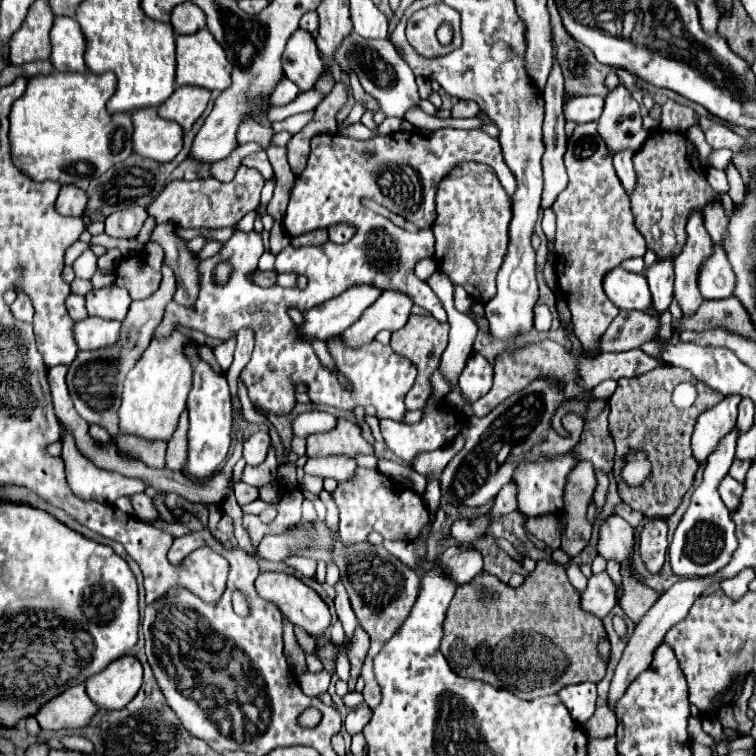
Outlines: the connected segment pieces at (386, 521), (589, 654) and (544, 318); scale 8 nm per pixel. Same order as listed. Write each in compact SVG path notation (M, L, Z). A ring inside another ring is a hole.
M356 469L356 477L338 483L332 493L340 513L340 537L344 543L364 541L370 531L378 531L384 539L412 541L428 521L428 511L418 493L402 485L394 485L386 475L374 469Z
M538 561L536 571L530 573L530 577L520 589L510 589L496 575L490 575L486 571L478 573L472 583L466 583L456 589L442 627L442 655L446 657L448 665L456 675L490 683L496 689L512 691L520 699L544 697L572 683L600 683L606 675L606 661L598 653L598 643L606 637L606 629L598 617L580 609L580 593L570 585L564 567L560 567L558 563ZM486 587L492 593L496 591L496 599L478 599L480 589Z
M536 305L534 307L534 329L536 331L548 331L552 323L552 313L548 311L546 305Z

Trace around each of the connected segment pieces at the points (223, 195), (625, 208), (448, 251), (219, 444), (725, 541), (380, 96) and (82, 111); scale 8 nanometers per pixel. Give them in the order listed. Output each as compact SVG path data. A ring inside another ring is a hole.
M240 167L236 177L228 183L220 183L212 177L196 179L196 181L170 181L164 191L156 197L156 201L148 207L148 217L160 223L174 223L178 227L234 227L248 211L256 209L260 203L260 191L264 187L264 177L256 173L256 169Z
M594 121L584 123L584 125L576 125L572 135L568 137L568 149L564 155L564 165L566 165L570 181L568 181L568 187L558 195L558 199L552 205L552 211L556 215L556 249L558 249L556 275L558 275L558 285L562 289L562 295L566 297L568 309L572 313L574 335L584 345L584 349L588 353L586 357L596 357L600 335L608 329L612 319L618 315L618 307L606 297L606 293L602 289L602 279L612 267L618 267L624 259L644 257L646 241L640 235L640 231L634 227L634 215L630 211L630 199L628 199L628 195L626 195L624 187L620 185L620 179L614 171L610 151L596 137L596 123Z
M460 167L456 173L448 173L440 189L436 191L436 221L432 225L434 233L434 259L438 269L444 271L454 285L462 285L474 301L488 303L496 295L496 273L502 265L502 257L508 247L508 223L512 219L510 197L496 179L496 189L492 189L494 171L490 167Z
M190 343L186 349L194 365L194 385L188 395L188 411L190 411L190 429L188 429L188 461L186 471L196 477L208 477L216 469L220 469L222 461L226 461L230 447L230 431L232 431L232 403L230 403L230 387L224 375L216 373L206 361L198 357L196 345Z
M736 429L730 431L730 435L722 439L720 447L708 457L708 465L704 469L704 481L694 491L690 507L686 509L682 521L678 523L678 527L674 531L674 539L668 547L668 553L670 553L670 567L680 577L714 575L716 571L720 571L722 567L726 567L730 563L732 553L738 547L738 539L734 535L734 521L718 495L718 483L726 477L726 473L734 461L736 433L738 433Z
M352 31L348 37L344 37L344 43L338 45L334 61L336 65L340 65L344 73L354 71L358 75L364 91L378 99L380 109L386 115L402 117L406 109L410 109L412 105L418 105L420 101L412 69L406 65L404 59L398 57L394 45L388 39L364 39L356 31Z
M58 73L30 77L26 93L12 105L10 113L10 143L12 143L12 159L14 163L28 173L34 181L58 181L58 183L74 183L84 177L100 177L116 163L122 163L132 153L132 119L130 115L112 115L106 111L108 99L116 91L116 75L102 73L92 75L86 73Z

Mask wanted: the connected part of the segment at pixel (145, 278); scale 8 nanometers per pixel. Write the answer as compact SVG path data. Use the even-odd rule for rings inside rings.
M138 257L122 259L116 269L116 285L128 289L132 299L146 299L150 297L158 285L162 275L142 263Z

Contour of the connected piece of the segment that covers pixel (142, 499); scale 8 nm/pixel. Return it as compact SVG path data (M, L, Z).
M144 493L132 495L132 505L134 505L134 515L144 523L156 523L160 519L160 511L156 509L154 501L148 495Z

